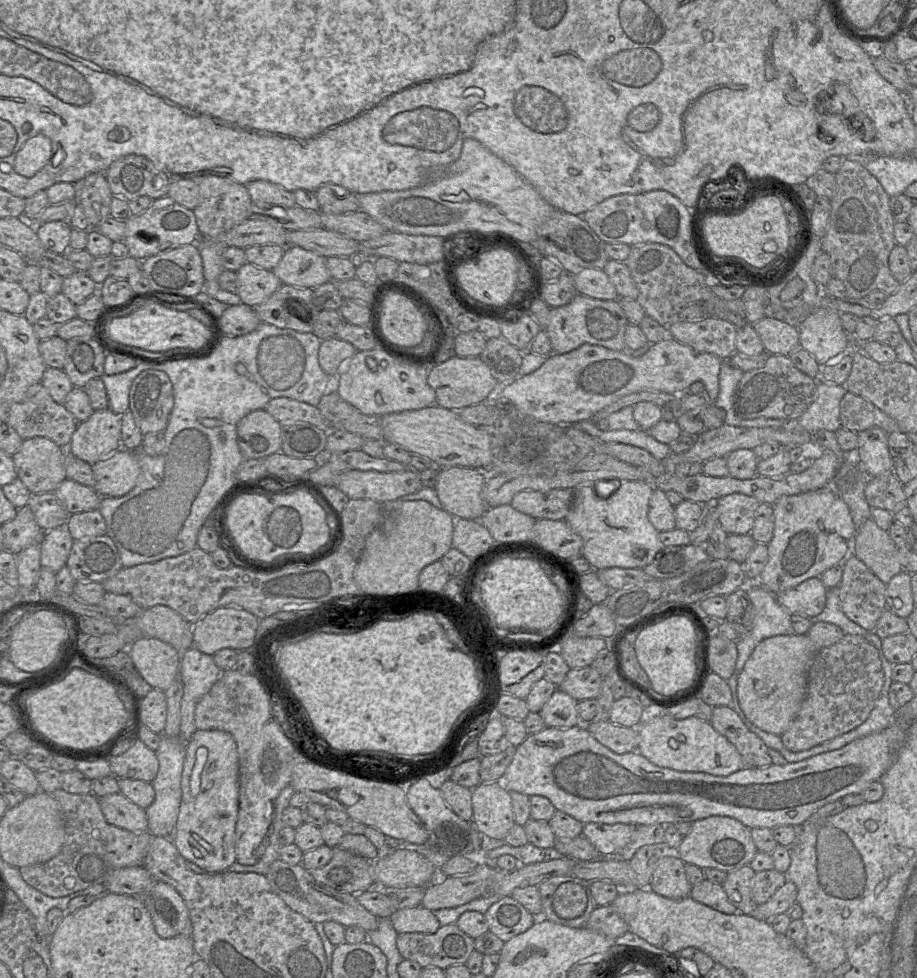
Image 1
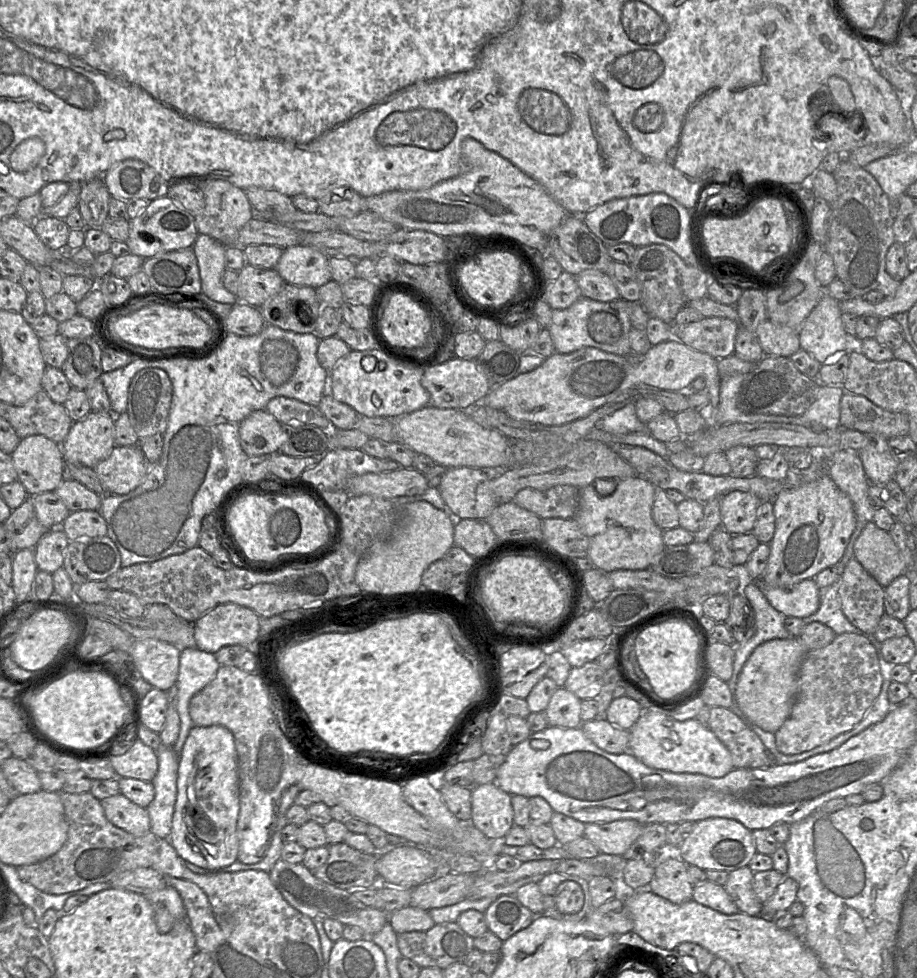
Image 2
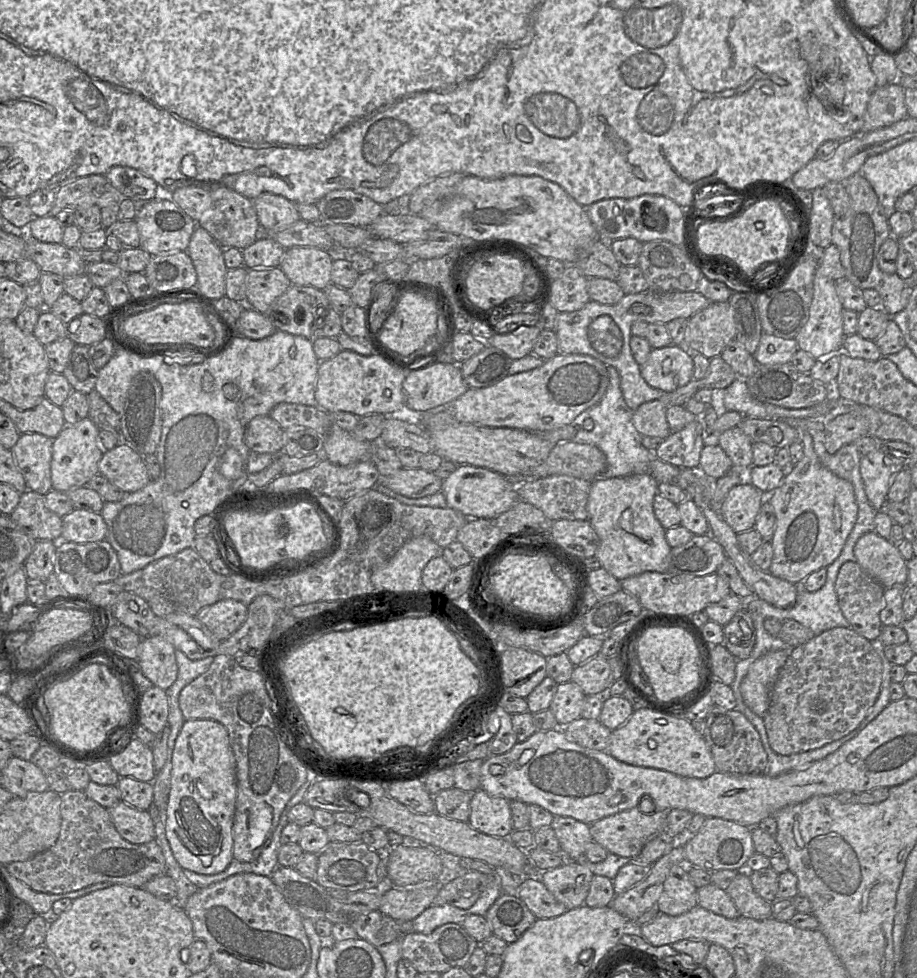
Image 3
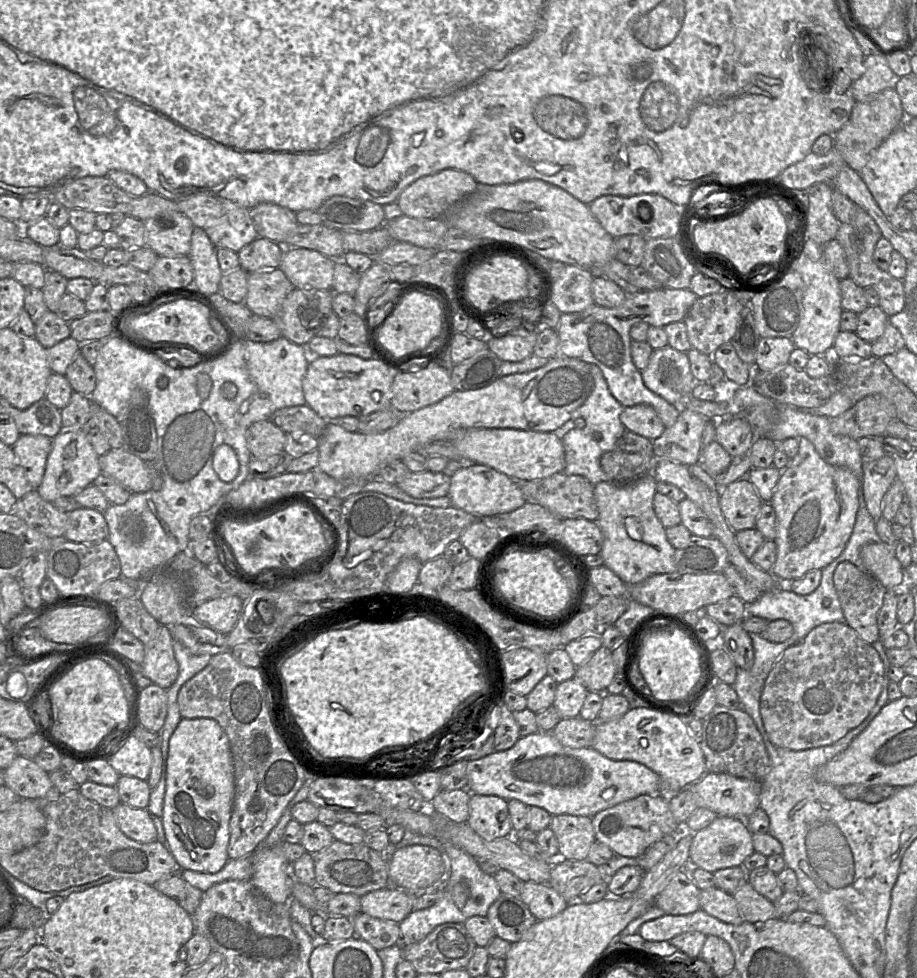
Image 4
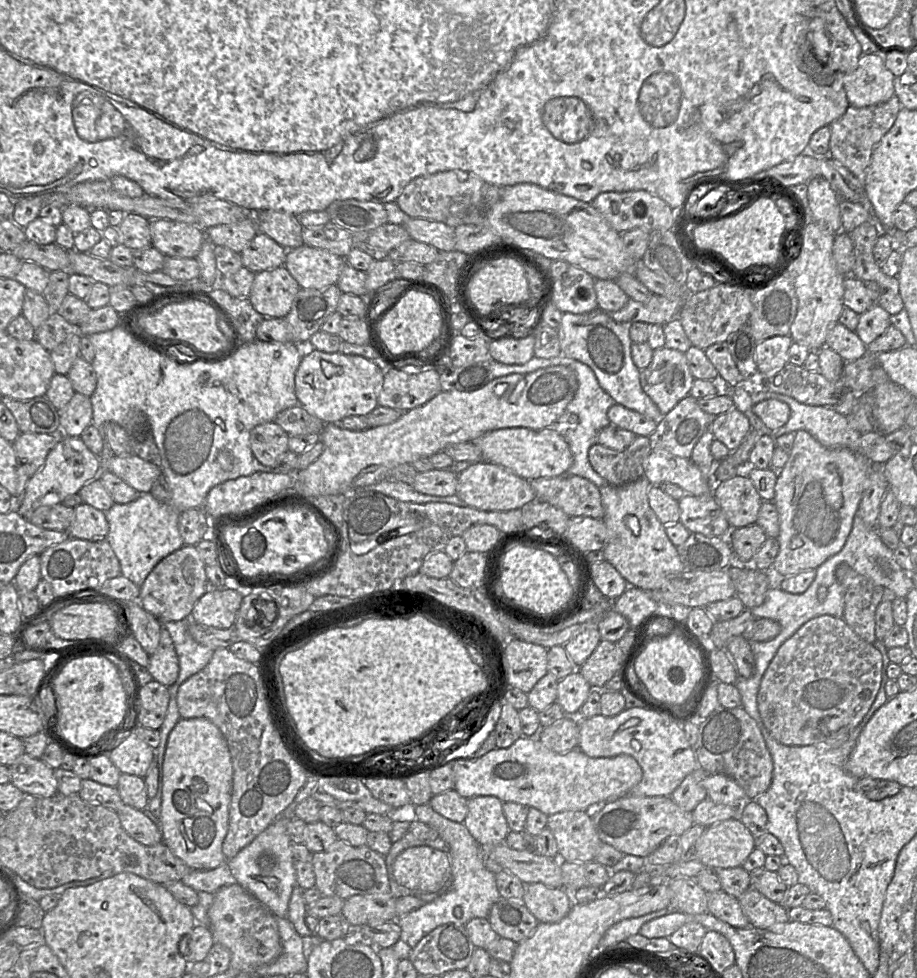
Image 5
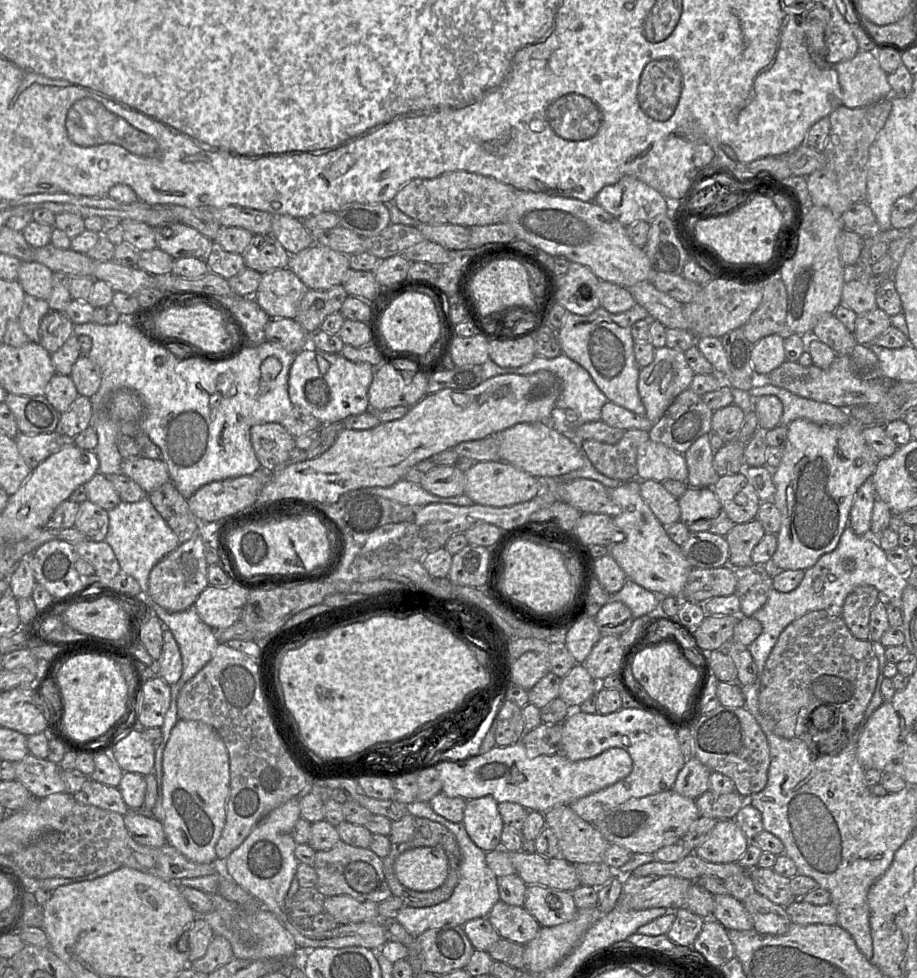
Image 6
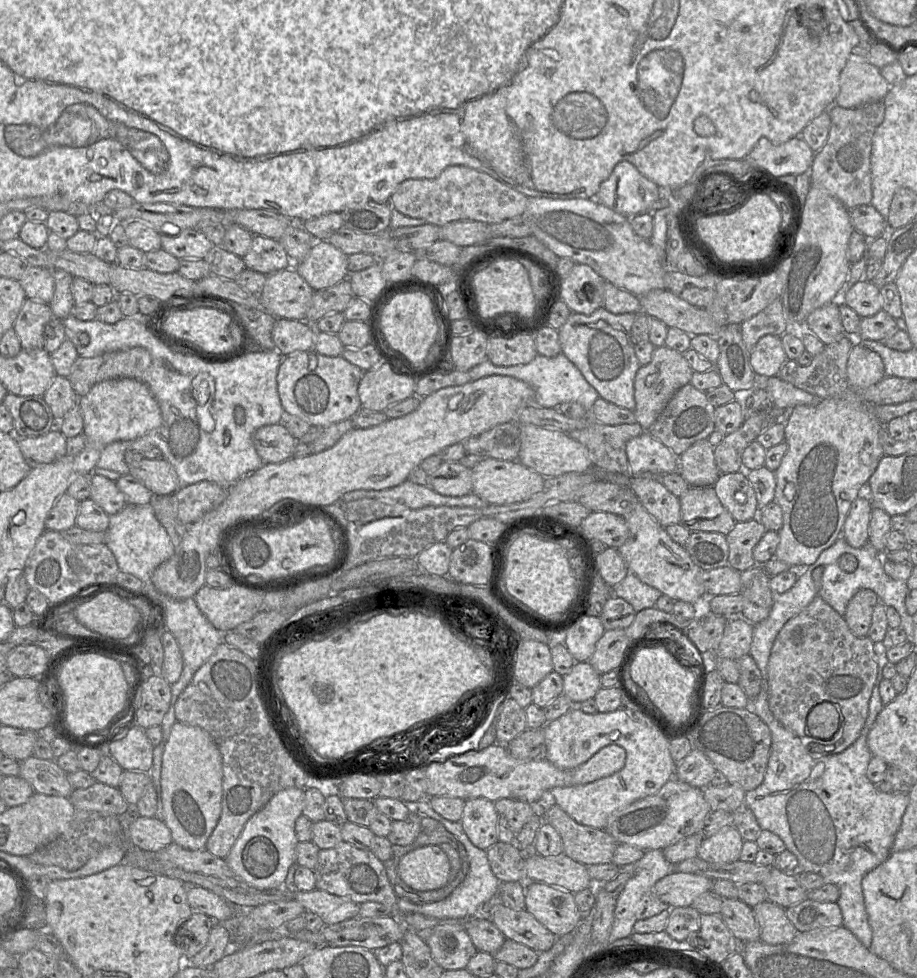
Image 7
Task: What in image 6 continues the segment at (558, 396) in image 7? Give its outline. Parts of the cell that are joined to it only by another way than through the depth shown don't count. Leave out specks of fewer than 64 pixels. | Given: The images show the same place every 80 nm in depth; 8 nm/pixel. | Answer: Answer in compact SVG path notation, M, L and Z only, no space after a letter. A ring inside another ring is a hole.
M563 353L553 359L547 359L536 355L530 363L518 368L501 368L490 359L482 364L483 381L498 375L517 374L526 376L541 370L554 373L561 381L561 393L556 401L556 414L566 409L573 409L579 414L577 422L566 423L564 418L563 425L581 426L588 422L597 422L601 420L601 409L609 400L597 387L587 370Z

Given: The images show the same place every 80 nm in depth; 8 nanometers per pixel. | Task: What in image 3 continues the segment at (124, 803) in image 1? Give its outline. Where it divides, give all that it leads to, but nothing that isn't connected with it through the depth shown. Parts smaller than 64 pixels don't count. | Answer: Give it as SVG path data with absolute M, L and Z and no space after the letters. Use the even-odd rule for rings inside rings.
M120 801L108 812L118 833L129 843L139 845L155 840L154 822L149 811L137 810Z

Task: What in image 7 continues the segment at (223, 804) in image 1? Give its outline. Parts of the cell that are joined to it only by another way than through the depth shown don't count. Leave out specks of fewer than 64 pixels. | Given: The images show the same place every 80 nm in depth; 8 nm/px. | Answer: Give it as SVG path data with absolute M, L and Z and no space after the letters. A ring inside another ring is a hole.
M176 721L165 745L161 765L164 823L170 830L173 843L188 850L205 849L221 815L222 779L222 757L210 735L200 727Z

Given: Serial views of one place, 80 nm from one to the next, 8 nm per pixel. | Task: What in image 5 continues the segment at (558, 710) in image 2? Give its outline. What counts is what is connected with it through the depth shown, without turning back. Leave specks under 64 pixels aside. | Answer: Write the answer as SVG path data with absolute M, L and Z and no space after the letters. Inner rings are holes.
M578 669L559 680L556 702L561 705L566 715L579 716L579 711L591 690L594 689L581 675Z

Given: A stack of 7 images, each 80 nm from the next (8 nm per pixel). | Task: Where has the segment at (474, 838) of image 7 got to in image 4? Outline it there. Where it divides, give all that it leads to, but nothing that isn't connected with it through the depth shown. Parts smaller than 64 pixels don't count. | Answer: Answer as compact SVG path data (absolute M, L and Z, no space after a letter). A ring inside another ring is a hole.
M470 795L467 824L486 840L514 835L508 801L495 795Z

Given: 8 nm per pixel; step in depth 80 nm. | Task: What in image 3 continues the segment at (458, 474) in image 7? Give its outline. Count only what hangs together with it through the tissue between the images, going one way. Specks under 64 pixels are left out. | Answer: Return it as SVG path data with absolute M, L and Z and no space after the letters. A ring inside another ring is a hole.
M402 468L386 477L380 476L378 486L387 487L409 498L422 498L441 491L442 484L443 480L433 472L421 468Z

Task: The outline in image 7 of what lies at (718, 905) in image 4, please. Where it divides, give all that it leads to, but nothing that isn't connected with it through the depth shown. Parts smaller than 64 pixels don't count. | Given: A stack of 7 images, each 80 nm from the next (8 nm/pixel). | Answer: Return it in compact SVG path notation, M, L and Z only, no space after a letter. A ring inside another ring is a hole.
M724 899L720 916L740 944L760 940L753 909L743 901Z

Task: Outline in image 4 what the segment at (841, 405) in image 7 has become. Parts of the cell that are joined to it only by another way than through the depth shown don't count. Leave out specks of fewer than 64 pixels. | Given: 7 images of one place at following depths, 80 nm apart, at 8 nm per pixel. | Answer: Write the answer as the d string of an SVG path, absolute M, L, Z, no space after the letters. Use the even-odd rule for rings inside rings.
M799 439L799 451L781 472L770 503L776 514L776 561L771 573L782 583L802 578L811 570L823 569L844 550L853 531L859 509L861 481L847 468L831 465L823 460L810 440Z

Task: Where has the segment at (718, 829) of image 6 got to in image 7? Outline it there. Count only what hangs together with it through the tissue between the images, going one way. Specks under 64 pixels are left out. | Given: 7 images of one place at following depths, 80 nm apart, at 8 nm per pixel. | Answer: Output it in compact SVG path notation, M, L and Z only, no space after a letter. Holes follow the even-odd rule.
M734 825L725 827L713 836L703 839L697 856L709 863L732 863L739 860L743 842Z

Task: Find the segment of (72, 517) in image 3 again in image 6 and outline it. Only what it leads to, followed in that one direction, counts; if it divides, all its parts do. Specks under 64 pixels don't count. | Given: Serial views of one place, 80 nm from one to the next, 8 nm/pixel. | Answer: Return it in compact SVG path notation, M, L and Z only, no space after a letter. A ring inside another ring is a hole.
M86 500L79 505L74 528L88 540L102 542L108 531L108 511Z

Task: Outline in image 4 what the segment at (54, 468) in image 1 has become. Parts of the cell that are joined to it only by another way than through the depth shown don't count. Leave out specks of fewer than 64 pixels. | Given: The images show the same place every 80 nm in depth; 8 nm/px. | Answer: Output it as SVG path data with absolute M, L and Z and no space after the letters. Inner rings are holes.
M20 435L12 446L33 489L37 489L43 480L52 440L44 435Z

